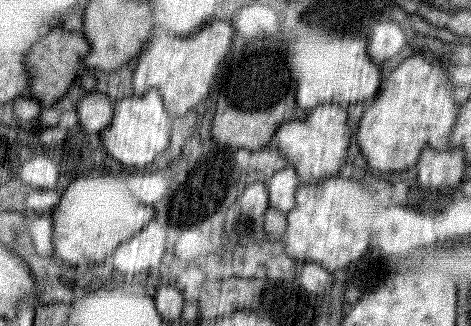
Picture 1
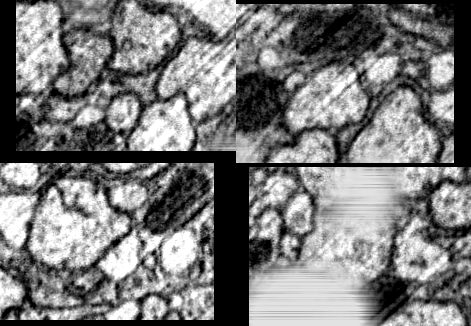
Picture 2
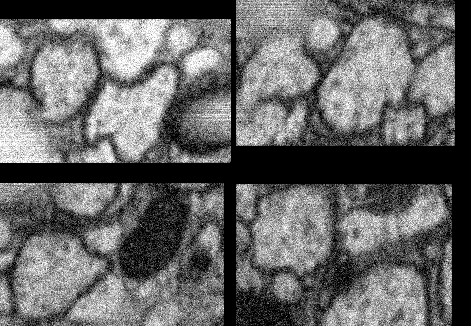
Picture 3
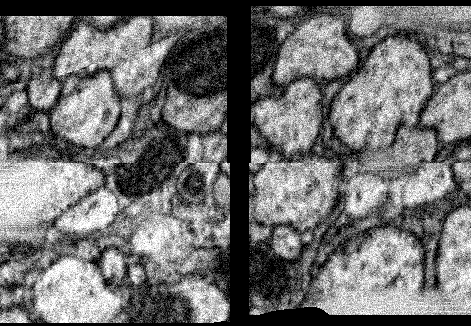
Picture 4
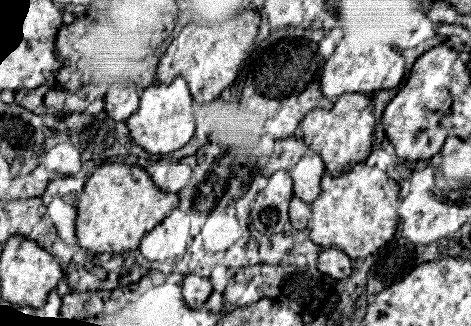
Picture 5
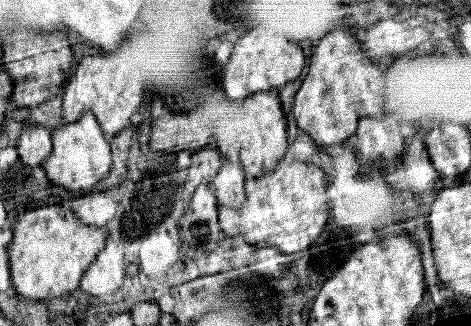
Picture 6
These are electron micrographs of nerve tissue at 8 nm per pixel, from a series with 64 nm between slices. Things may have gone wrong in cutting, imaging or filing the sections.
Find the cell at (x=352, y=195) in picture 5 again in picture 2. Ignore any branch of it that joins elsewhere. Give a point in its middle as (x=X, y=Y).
(x=350, y=250)

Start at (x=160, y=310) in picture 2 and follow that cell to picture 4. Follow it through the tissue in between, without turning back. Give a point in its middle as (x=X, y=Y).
(x=111, y=261)

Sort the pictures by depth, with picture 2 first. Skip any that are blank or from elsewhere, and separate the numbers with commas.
2, 6, 5, 1, 3, 4

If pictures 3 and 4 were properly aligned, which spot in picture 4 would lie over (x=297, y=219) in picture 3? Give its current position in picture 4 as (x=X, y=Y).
(x=302, y=176)

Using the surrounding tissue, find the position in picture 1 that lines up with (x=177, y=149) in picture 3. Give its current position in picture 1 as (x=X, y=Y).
(x=224, y=103)

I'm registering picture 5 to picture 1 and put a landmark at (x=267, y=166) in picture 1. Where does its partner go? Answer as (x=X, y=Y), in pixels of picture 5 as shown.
(x=292, y=152)

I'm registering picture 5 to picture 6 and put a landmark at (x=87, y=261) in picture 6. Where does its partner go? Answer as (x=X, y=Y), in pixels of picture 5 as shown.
(x=151, y=226)

